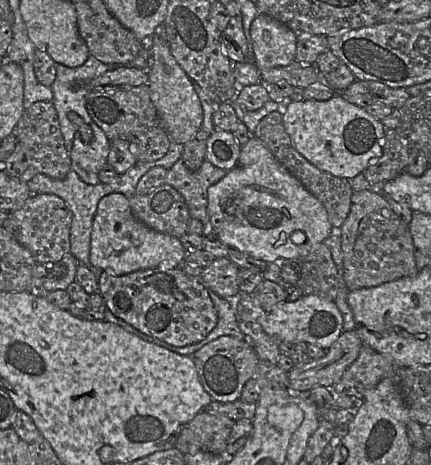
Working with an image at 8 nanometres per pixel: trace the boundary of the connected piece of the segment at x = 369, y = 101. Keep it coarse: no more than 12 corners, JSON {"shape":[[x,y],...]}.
{"shape":[[355,80],[342,97],[362,108],[400,109],[411,95],[377,81]]}

